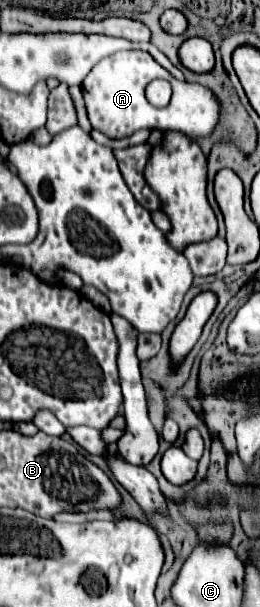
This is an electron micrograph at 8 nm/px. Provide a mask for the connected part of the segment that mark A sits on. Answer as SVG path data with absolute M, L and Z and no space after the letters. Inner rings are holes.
M141 50L115 52L103 58L83 80L81 92L91 126L109 138L127 138L135 130L145 130L145 128L173 130L189 136L207 136L211 134L219 118L219 104L211 94L211 90L199 84L175 80L163 66L159 66L153 60L149 52ZM155 78L165 78L173 86L173 98L165 108L155 108L145 98L145 86Z

